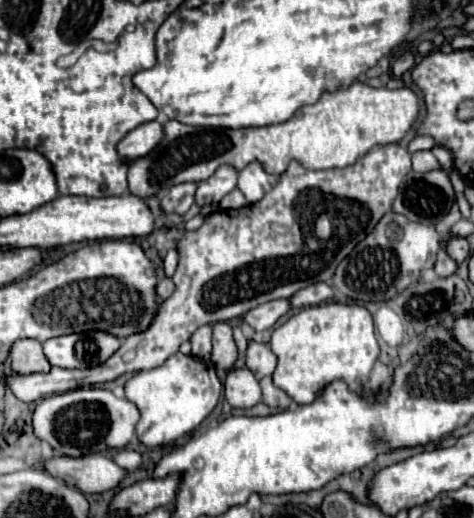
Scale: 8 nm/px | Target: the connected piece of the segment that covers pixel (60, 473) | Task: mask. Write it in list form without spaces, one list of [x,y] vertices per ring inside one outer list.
[[[104,454],[94,456],[52,456],[44,460],[42,470],[80,492],[106,492],[114,488],[126,474],[112,458]]]

